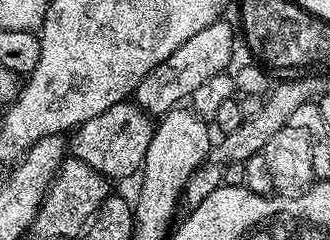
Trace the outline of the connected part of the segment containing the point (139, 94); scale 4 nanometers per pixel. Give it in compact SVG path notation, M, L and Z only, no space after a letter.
M225 20L212 22L207 24L207 28L203 28L203 32L195 32L195 36L179 44L179 48L175 48L175 52L171 52L171 56L167 56L163 64L151 68L151 72L143 76L135 91L136 104L150 115L160 116L184 103L181 101L184 98L186 101L193 95L195 88L199 88L199 84L206 80L211 80L211 76L226 73L230 69L229 61L233 58L233 34L235 38L234 27L232 30Z

